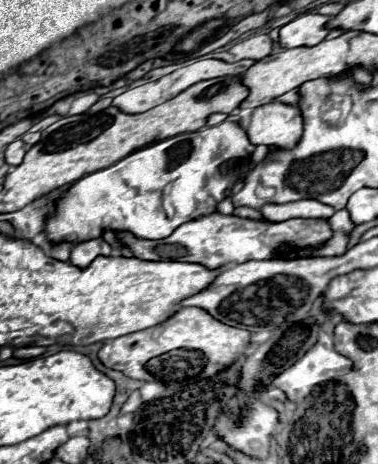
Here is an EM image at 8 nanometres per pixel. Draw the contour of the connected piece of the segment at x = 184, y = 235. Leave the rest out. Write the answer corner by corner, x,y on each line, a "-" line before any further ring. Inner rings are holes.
211,213
207,217
199,217
181,225
171,233
171,237
163,241
135,241
135,237
127,237
127,233
117,233
123,245
127,245
137,259
143,261
183,261
183,263
199,263
211,271
231,265
231,263
247,263
253,259
277,259
295,249
321,247
333,237
333,229
327,219
287,219
281,223
271,221
255,221
241,219
237,215
221,215

